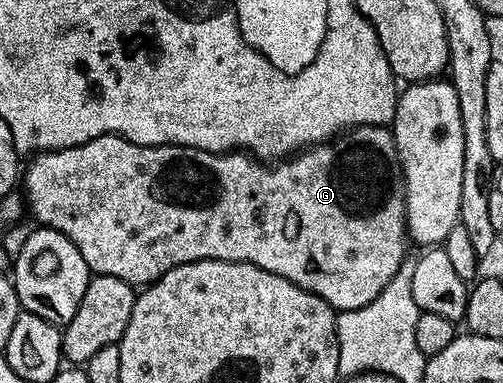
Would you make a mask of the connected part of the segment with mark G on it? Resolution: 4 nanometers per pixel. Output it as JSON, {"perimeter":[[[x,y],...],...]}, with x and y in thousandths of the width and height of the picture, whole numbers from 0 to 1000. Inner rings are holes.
{"perimeter":[[[728,324],[716,334],[696,337],[660,363],[656,371],[644,371],[624,379],[608,392],[596,394],[592,402],[581,405],[577,413],[565,415],[561,423],[531,426],[517,423],[505,407],[481,394],[463,397],[410,397],[398,386],[362,386],[350,376],[268,376],[262,366],[250,366],[247,355],[195,355],[167,376],[155,376],[143,386],[115,386],[109,397],[80,397],[60,410],[62,431],[52,431],[50,446],[42,460],[42,501],[50,514],[52,540],[66,561],[78,572],[76,582],[89,595],[103,595],[121,611],[129,611],[129,621],[143,627],[153,642],[153,653],[161,653],[161,663],[169,674],[169,684],[181,697],[183,713],[199,721],[223,721],[225,726],[241,726],[252,742],[262,747],[290,747],[308,739],[318,721],[326,721],[336,705],[344,705],[362,689],[376,684],[392,684],[394,679],[461,679],[463,684],[479,684],[483,689],[501,689],[519,705],[535,705],[535,715],[551,715],[559,726],[567,726],[575,736],[583,736],[594,752],[602,752],[610,762],[630,768],[658,796],[660,804],[674,815],[692,815],[694,809],[710,809],[718,799],[734,799],[734,789],[742,789],[742,778],[750,778],[750,768],[757,768],[757,757],[765,757],[765,747],[773,747],[779,726],[795,718],[801,689],[801,666],[809,658],[809,637],[813,640],[813,619],[809,614],[809,520],[801,504],[801,436],[793,428],[793,405],[789,402],[789,381],[785,379],[785,347],[775,332],[757,324]]]}

